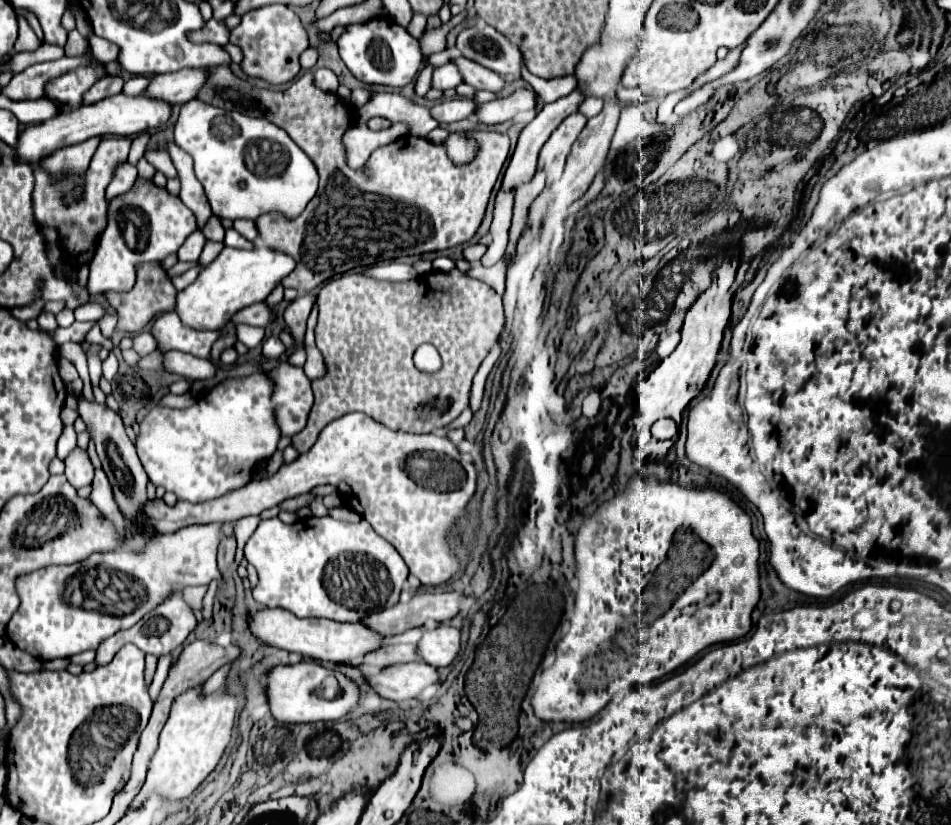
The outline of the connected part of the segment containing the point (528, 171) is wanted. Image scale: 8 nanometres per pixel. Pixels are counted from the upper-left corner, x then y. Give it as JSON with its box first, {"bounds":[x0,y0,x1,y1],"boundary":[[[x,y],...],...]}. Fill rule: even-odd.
{"bounds":[504,89,584,189],"boundary":[[[574,89],[570,95],[560,97],[560,99],[552,101],[552,103],[546,103],[546,105],[542,107],[542,111],[522,129],[520,139],[518,139],[518,145],[516,145],[516,149],[514,149],[514,155],[512,155],[510,165],[508,165],[508,169],[506,169],[506,175],[504,175],[504,187],[506,187],[506,189],[516,189],[518,185],[522,185],[522,183],[526,183],[526,181],[530,181],[530,179],[534,177],[540,147],[544,145],[544,141],[548,139],[548,135],[552,133],[552,129],[556,129],[558,123],[560,123],[564,117],[568,117],[568,115],[572,115],[572,113],[578,111],[578,105],[580,105],[582,101],[584,101],[584,95]]]}

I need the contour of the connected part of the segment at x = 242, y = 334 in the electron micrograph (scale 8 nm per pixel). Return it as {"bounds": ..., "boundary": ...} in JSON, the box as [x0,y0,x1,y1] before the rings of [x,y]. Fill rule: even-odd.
{"bounds":[236,323,264,349],"boundary":[[[244,323],[238,325],[236,333],[238,333],[238,341],[242,341],[250,349],[256,347],[256,345],[260,345],[262,339],[264,339],[264,329],[252,327],[252,325],[244,325]]]}

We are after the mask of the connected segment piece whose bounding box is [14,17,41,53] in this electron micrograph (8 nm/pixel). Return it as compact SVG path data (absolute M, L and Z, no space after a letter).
M18 17L18 25L20 25L20 35L16 39L16 45L14 45L14 51L20 53L20 51L34 51L41 44L40 39L34 35L34 31L30 29L30 25L24 21L24 17Z

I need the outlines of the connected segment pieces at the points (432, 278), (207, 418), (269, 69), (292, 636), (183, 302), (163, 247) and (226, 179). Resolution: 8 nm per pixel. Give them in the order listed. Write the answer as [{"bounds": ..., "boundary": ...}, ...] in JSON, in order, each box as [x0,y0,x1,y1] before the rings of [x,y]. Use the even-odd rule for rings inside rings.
[{"bounds":[292,269,504,455],"boundary":[[[452,269],[452,271],[430,271],[426,275],[420,275],[416,279],[410,279],[410,281],[398,281],[398,283],[390,283],[390,281],[376,281],[376,279],[368,279],[364,275],[358,275],[358,273],[350,273],[350,275],[340,275],[332,281],[328,281],[320,293],[318,293],[318,323],[316,323],[316,329],[314,329],[314,335],[316,335],[316,347],[320,349],[322,357],[324,357],[324,367],[326,367],[326,373],[324,377],[320,379],[314,379],[312,381],[312,391],[314,391],[314,407],[312,407],[312,413],[310,413],[310,419],[308,419],[308,425],[304,431],[300,431],[298,435],[292,437],[292,447],[302,455],[306,451],[310,451],[310,447],[316,443],[316,437],[318,433],[322,431],[322,427],[326,423],[330,423],[332,419],[338,419],[340,415],[344,413],[352,413],[352,411],[364,411],[366,415],[370,415],[372,419],[380,421],[382,425],[398,431],[408,431],[408,433],[432,433],[436,431],[438,427],[446,427],[450,425],[460,413],[462,409],[466,407],[466,401],[468,401],[468,395],[470,395],[470,387],[472,387],[472,379],[482,363],[482,359],[488,355],[490,347],[494,345],[496,337],[500,335],[502,331],[502,321],[504,321],[504,307],[502,307],[502,297],[492,289],[488,287],[486,283],[478,281],[478,279],[472,279],[464,273],[460,273],[458,269]],[[422,343],[432,343],[440,357],[442,357],[442,369],[428,375],[428,373],[422,373],[414,367],[414,361],[412,361],[412,355],[414,351],[418,349],[418,345]]]},{"bounds":[136,373,280,503],"boundary":[[[264,373],[246,379],[228,379],[204,395],[196,405],[188,409],[154,407],[140,425],[140,435],[136,439],[136,451],[142,461],[148,479],[166,491],[174,491],[178,499],[190,503],[200,503],[216,499],[232,489],[244,487],[258,465],[260,459],[270,459],[280,441],[280,431],[272,411],[272,383]]]},{"bounds":[230,3,310,85],"boundary":[[[278,3],[252,9],[246,15],[242,15],[240,25],[230,31],[230,43],[242,49],[244,55],[240,63],[242,71],[248,77],[264,79],[270,85],[284,85],[292,81],[300,71],[298,57],[310,45],[306,27],[300,23],[298,15],[286,5],[278,5]]]},{"bounds":[248,607,382,665],"boundary":[[[280,607],[262,609],[250,615],[248,629],[252,631],[254,637],[258,637],[260,641],[266,641],[272,647],[286,649],[290,653],[300,653],[302,657],[310,657],[316,661],[332,661],[332,663],[352,661],[354,665],[360,663],[362,655],[366,655],[368,651],[374,651],[382,641],[380,635],[376,635],[374,631],[368,631],[368,627],[360,623],[338,623],[330,619],[300,619]]]},{"bounds":[174,247,296,331],"boundary":[[[224,247],[220,255],[198,273],[192,285],[176,293],[174,309],[180,315],[180,321],[190,329],[196,331],[222,329],[236,311],[250,307],[252,303],[264,301],[274,289],[274,285],[282,281],[294,269],[294,265],[296,263],[292,257],[272,251],[268,247],[256,247],[252,251]]]},{"bounds":[88,177,196,297],"boundary":[[[138,177],[130,191],[108,201],[108,227],[102,233],[96,257],[90,263],[88,295],[94,297],[104,291],[130,291],[136,283],[136,265],[166,259],[170,253],[176,253],[186,237],[196,229],[196,217],[180,197],[156,187],[152,179]]]},{"bounds":[174,99,318,219],"boundary":[[[192,99],[180,109],[180,117],[174,127],[174,141],[192,155],[196,177],[204,185],[210,207],[224,219],[256,219],[264,213],[280,213],[286,219],[296,219],[304,211],[306,203],[316,195],[318,171],[310,157],[288,137],[286,131],[268,119],[248,117],[238,111],[224,111],[220,107]],[[240,181],[246,181],[244,189],[238,187]]]}]

